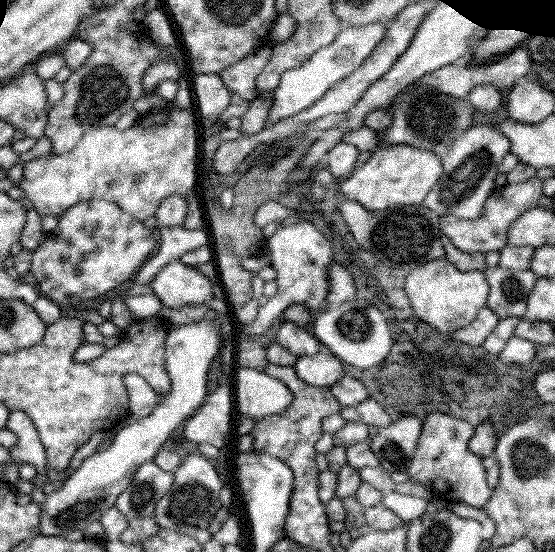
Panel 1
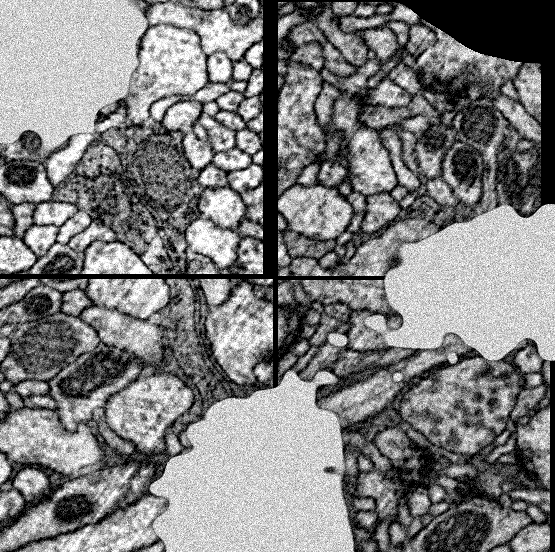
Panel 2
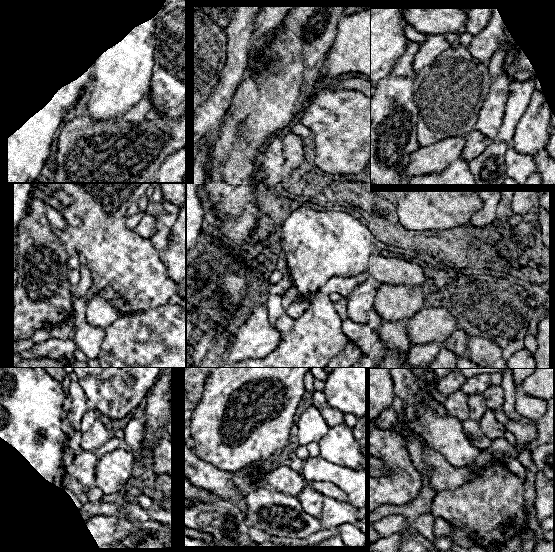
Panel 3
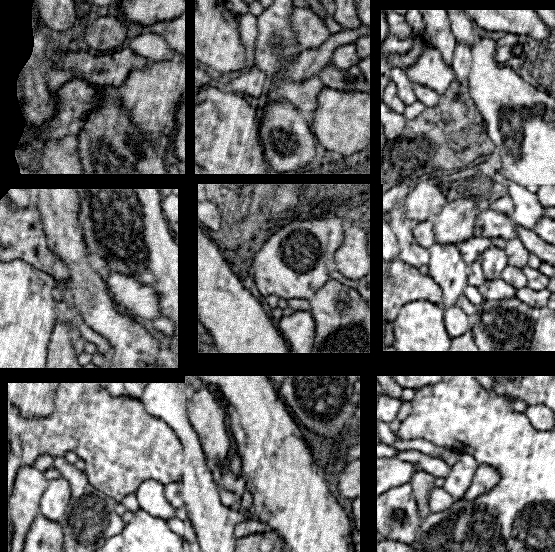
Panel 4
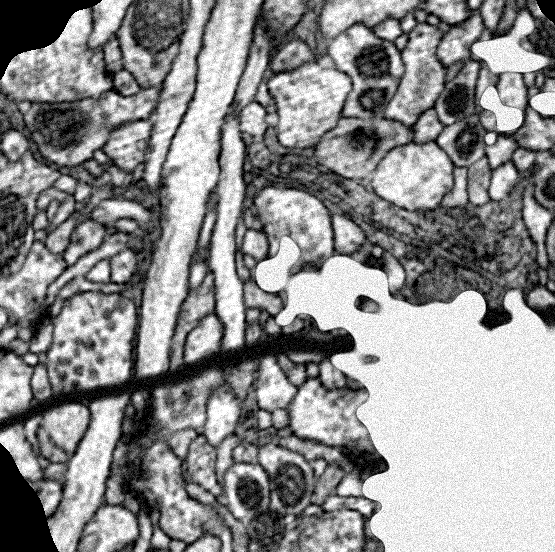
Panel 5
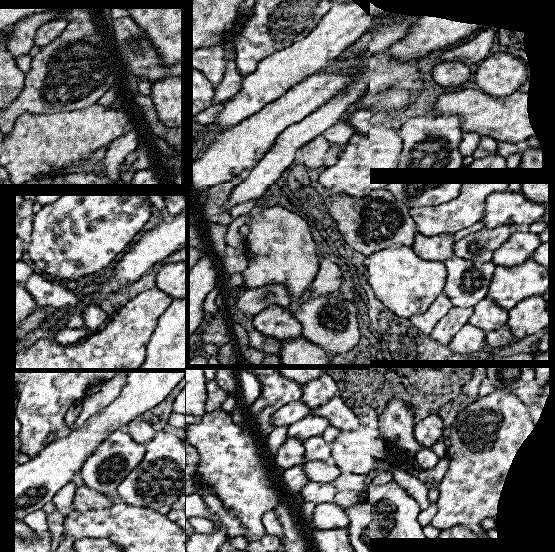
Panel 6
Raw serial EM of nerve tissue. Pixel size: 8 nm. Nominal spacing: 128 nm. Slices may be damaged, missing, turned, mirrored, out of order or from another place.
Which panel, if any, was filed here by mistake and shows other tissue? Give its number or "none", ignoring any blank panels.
none

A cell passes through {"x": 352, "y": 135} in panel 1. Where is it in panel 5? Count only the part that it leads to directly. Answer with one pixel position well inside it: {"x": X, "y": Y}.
{"x": 264, "y": 96}

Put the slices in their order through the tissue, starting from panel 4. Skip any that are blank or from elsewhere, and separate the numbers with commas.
4, 3, 2, 5, 6, 1

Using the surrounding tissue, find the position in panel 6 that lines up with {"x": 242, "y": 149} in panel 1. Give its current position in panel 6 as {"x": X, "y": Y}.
{"x": 217, "y": 138}

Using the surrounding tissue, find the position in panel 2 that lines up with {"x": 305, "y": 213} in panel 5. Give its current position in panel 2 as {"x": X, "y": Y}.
{"x": 223, "y": 338}

